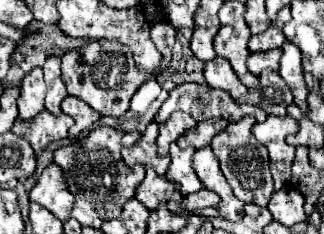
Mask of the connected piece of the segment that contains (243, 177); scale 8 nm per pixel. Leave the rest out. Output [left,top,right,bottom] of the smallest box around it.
[210,116,274,206]

